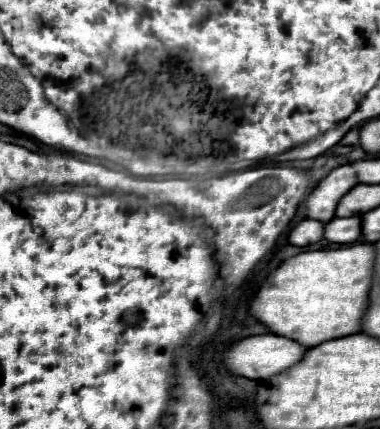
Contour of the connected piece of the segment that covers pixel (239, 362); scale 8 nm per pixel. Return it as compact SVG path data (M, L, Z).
M264 334L264 336L250 336L236 342L226 356L226 364L234 374L240 374L252 380L266 380L288 368L294 368L304 358L304 354L306 354L306 348L296 340L276 336L276 334Z

